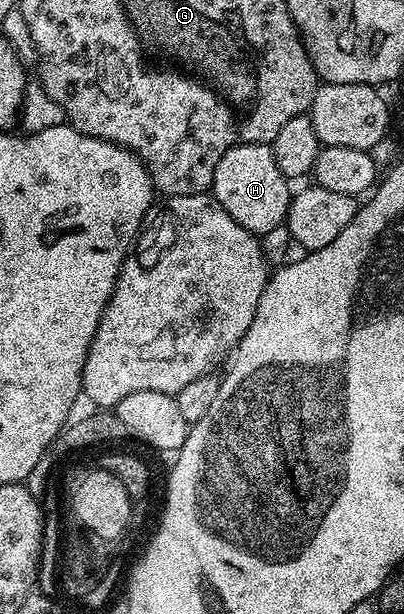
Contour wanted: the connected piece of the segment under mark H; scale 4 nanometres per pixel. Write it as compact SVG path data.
M240 144L228 148L224 156L220 156L220 164L216 164L212 197L223 206L244 229L255 236L264 235L277 225L285 223L286 213L292 197L291 183L276 168L274 151L269 145Z

